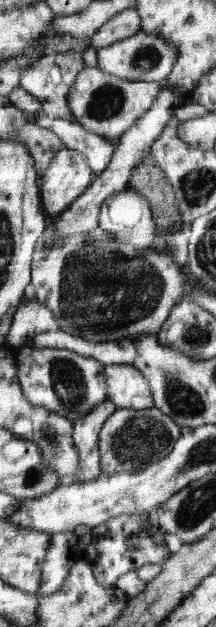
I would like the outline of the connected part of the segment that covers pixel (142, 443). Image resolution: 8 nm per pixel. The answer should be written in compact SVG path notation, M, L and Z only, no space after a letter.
M156 407L150 409L116 409L99 433L103 475L120 472L140 473L168 456L181 436L181 427Z

